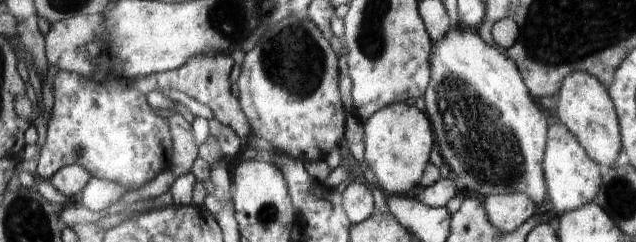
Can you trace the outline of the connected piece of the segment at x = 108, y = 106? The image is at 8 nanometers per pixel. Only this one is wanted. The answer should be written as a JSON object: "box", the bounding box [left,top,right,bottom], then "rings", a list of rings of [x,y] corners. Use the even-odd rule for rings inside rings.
{"box":[35,70,172,187],"rings":[[[59,70],[54,75],[54,103],[48,121],[46,143],[39,151],[35,175],[38,179],[50,179],[65,166],[80,165],[91,177],[106,178],[129,187],[141,187],[160,173],[169,169],[172,161],[172,135],[168,119],[156,115],[146,101],[146,96],[129,85],[112,82],[111,90],[90,77]]]}

